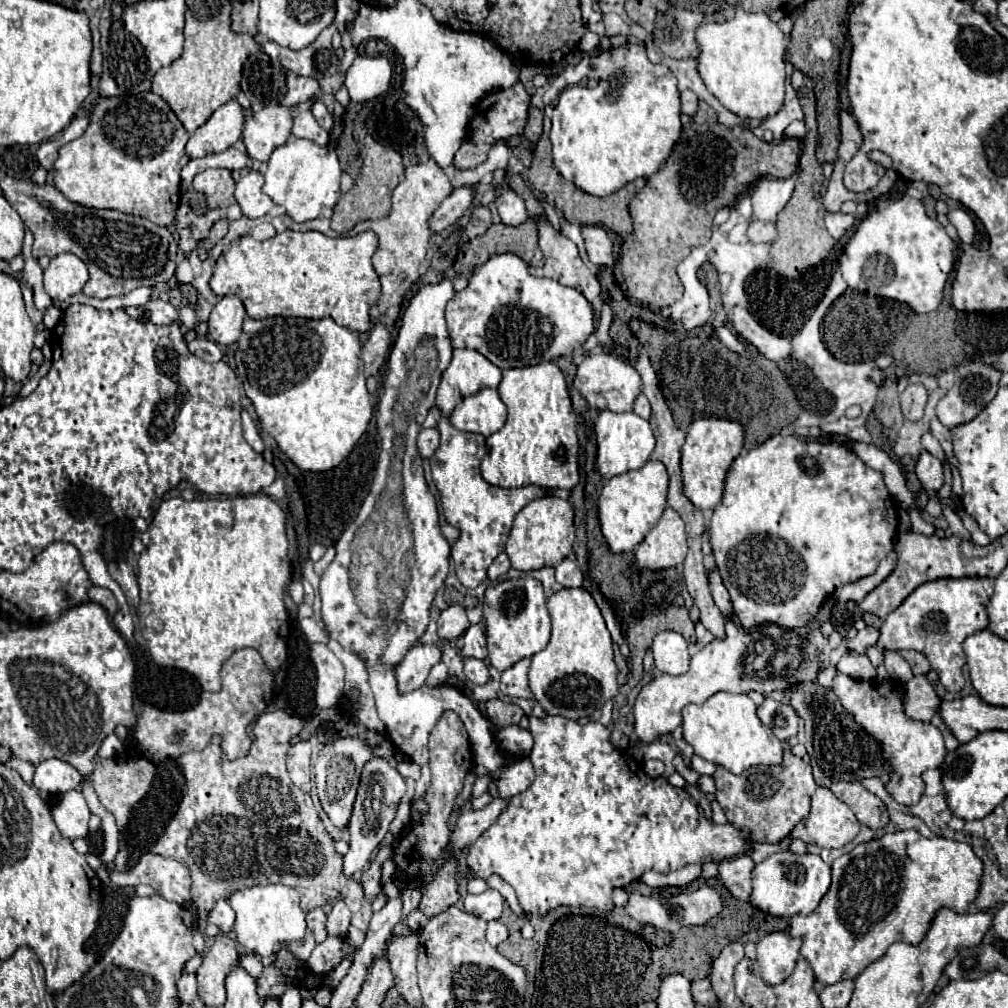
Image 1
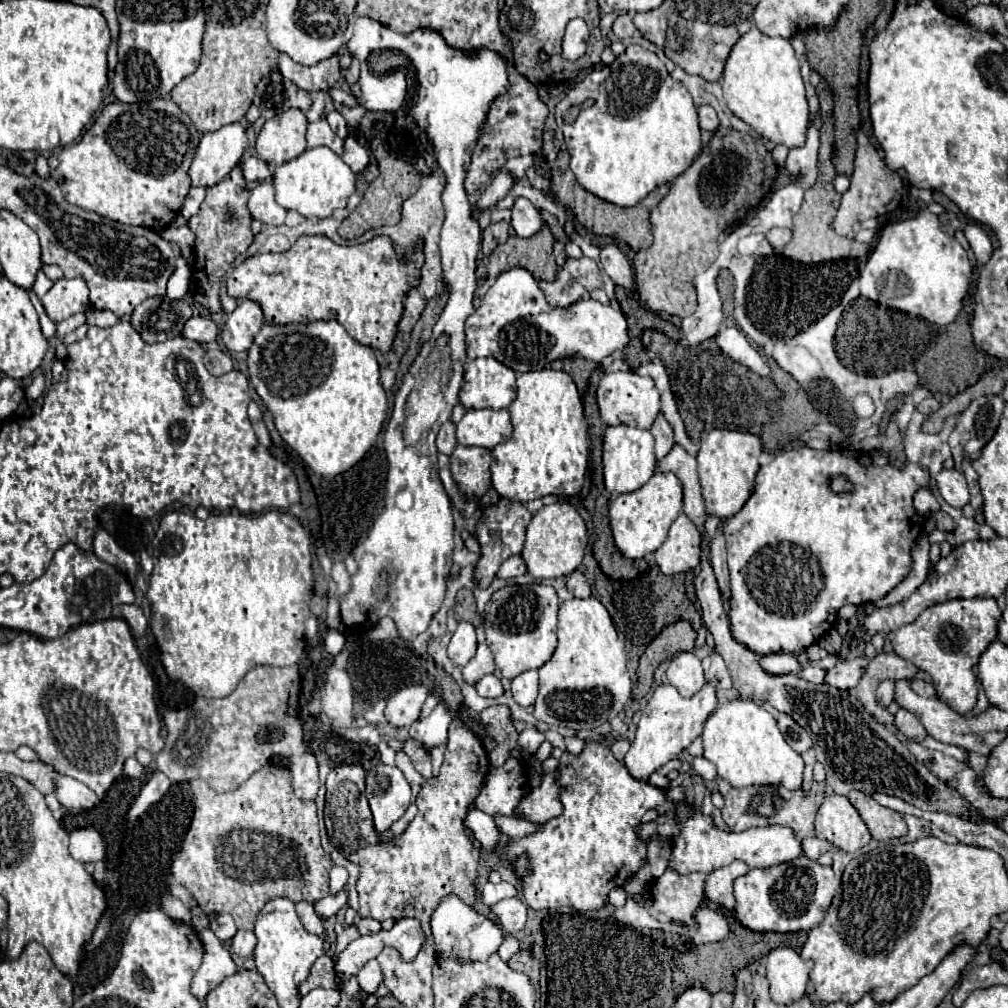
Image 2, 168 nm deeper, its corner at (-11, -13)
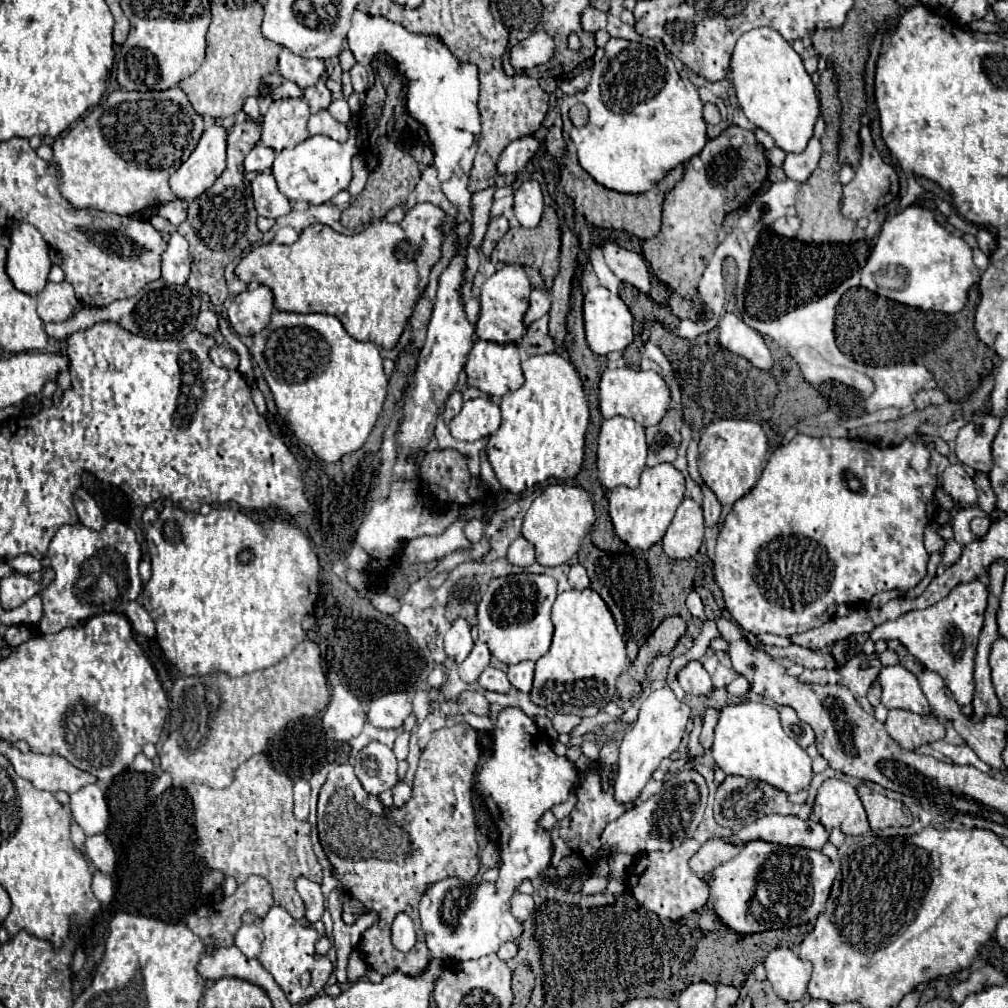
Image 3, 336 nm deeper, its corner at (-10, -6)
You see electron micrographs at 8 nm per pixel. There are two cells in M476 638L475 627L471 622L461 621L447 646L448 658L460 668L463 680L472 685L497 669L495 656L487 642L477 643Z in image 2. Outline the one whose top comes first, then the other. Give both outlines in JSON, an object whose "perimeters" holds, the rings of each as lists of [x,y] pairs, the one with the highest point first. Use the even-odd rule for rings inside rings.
{"perimeters":[[[[461,621],[452,634],[447,646],[447,655],[458,668],[466,666],[477,650],[475,627],[468,621]]],[[[479,642],[474,657],[466,663],[466,666],[460,668],[460,673],[463,675],[464,681],[475,685],[480,678],[493,674],[496,669],[495,656],[487,642]]]]}

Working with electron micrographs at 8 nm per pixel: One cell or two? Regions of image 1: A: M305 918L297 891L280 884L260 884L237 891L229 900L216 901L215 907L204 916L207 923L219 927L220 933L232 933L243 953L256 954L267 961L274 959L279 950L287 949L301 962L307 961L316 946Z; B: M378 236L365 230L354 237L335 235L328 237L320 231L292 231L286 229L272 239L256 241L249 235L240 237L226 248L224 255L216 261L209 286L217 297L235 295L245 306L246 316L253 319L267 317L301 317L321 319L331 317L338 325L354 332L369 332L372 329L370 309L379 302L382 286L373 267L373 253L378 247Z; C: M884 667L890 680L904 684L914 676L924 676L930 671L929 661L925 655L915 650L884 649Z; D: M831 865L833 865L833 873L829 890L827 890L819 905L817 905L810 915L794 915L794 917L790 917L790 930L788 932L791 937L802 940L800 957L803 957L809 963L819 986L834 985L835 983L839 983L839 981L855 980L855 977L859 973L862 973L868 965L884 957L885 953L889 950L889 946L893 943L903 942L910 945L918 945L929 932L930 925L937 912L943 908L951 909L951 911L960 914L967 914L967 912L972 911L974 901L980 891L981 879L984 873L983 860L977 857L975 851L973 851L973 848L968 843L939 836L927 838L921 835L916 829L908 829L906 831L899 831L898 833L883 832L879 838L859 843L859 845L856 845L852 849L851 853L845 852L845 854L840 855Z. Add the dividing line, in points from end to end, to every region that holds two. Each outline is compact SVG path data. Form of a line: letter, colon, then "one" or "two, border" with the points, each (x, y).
A: two, border (228, 900), (228, 904), (235, 913), (232, 933)
B: one
C: two, border (895, 651), (908, 663), (914, 675)
D: one

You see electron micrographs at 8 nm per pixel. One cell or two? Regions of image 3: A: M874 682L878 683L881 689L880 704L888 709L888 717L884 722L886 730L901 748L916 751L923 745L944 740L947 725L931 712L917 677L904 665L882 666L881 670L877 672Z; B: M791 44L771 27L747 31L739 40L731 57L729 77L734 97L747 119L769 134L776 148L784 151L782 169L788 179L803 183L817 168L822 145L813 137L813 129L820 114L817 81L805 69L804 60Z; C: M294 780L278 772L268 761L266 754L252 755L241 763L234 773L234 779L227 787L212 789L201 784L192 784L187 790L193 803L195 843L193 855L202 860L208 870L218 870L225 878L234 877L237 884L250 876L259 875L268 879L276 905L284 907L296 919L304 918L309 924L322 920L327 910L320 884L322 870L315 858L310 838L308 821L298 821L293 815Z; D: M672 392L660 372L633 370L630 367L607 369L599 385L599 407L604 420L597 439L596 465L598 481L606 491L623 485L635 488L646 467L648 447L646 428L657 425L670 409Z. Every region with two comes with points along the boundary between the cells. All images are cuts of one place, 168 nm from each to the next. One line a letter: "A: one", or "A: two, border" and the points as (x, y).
A: two, border (888, 710), (891, 708), (905, 708), (921, 714), (931, 712)
B: two, border (812, 136), (801, 152), (788, 152), (785, 155)
C: two, border (319, 884), (301, 875), (295, 880), (296, 892), (302, 900), (304, 907), (303, 916)
D: two, border (604, 420), (617, 415), (627, 416), (636, 420), (645, 428)

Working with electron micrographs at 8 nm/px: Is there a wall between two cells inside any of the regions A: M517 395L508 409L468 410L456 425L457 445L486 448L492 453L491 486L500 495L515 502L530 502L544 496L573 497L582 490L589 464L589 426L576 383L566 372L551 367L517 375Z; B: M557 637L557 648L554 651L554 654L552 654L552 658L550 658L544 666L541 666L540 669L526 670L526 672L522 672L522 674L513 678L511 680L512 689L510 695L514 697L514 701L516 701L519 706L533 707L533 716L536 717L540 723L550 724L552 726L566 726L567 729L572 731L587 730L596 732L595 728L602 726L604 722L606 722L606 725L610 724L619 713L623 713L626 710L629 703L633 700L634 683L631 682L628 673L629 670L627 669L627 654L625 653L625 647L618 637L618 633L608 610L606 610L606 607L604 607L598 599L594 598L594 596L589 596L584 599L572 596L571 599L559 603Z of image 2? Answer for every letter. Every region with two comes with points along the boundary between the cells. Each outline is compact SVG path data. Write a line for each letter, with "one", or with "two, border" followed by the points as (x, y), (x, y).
A: two, border (507, 409), (513, 429), (511, 434), (504, 441), (498, 443), (491, 451)
B: two, border (539, 669), (538, 692), (533, 706)

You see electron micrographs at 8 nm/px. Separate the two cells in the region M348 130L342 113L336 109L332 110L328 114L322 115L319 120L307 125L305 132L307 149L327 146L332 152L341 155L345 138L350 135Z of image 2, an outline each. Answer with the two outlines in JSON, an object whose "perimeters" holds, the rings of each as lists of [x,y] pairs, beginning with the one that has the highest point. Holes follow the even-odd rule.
{"perimeters":[[[[335,109],[331,112],[328,112],[325,117],[328,122],[328,125],[330,125],[330,129],[333,130],[333,132],[337,136],[339,136],[339,138],[345,139],[350,135],[348,131],[349,128],[347,126],[347,122],[346,120],[344,120],[344,117],[342,117],[341,112]]],[[[322,115],[319,120],[307,125],[305,140],[307,149],[327,146],[327,148],[330,148],[330,150],[336,154],[341,155],[343,153],[345,139],[339,138],[339,136],[330,129],[325,115]]]]}

